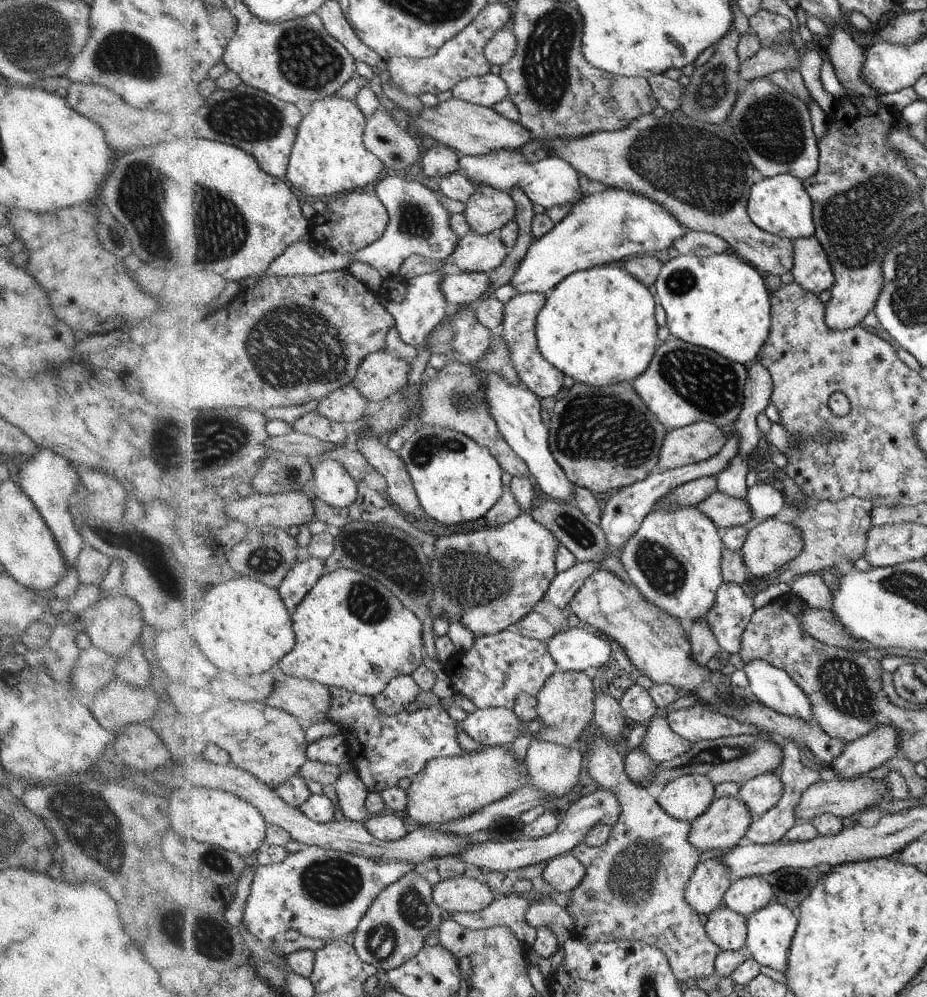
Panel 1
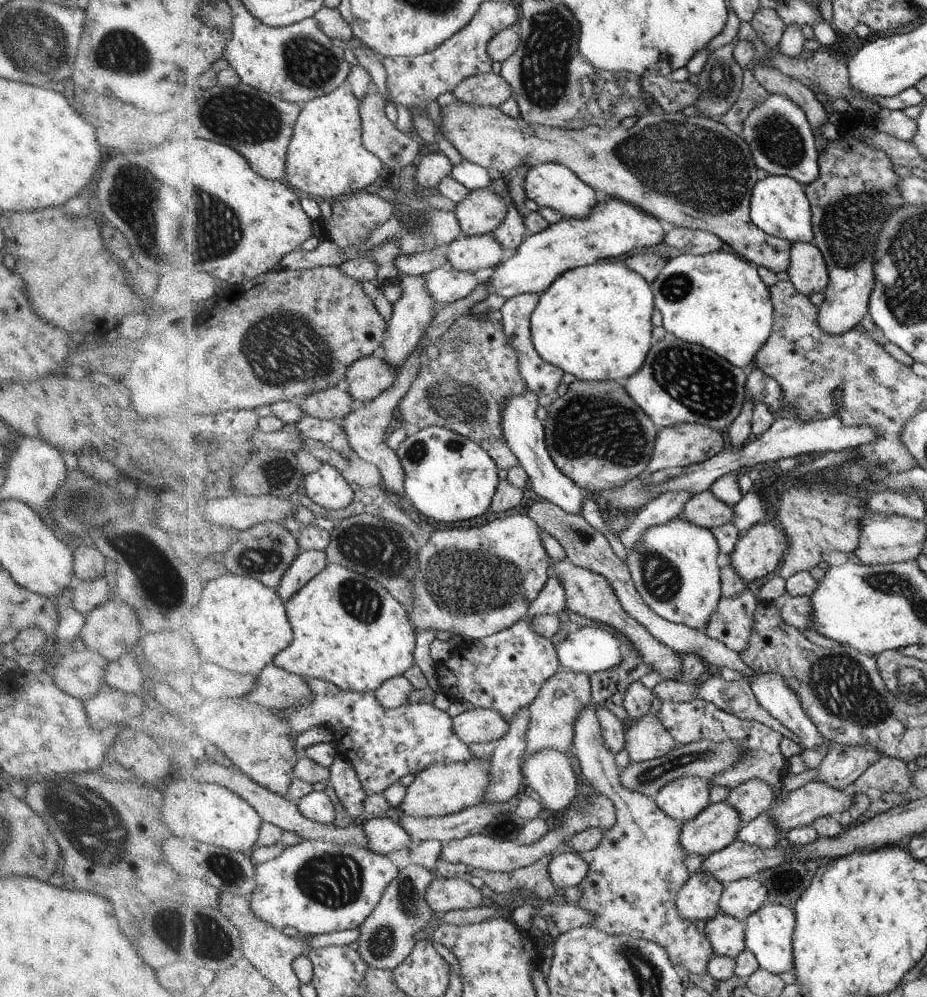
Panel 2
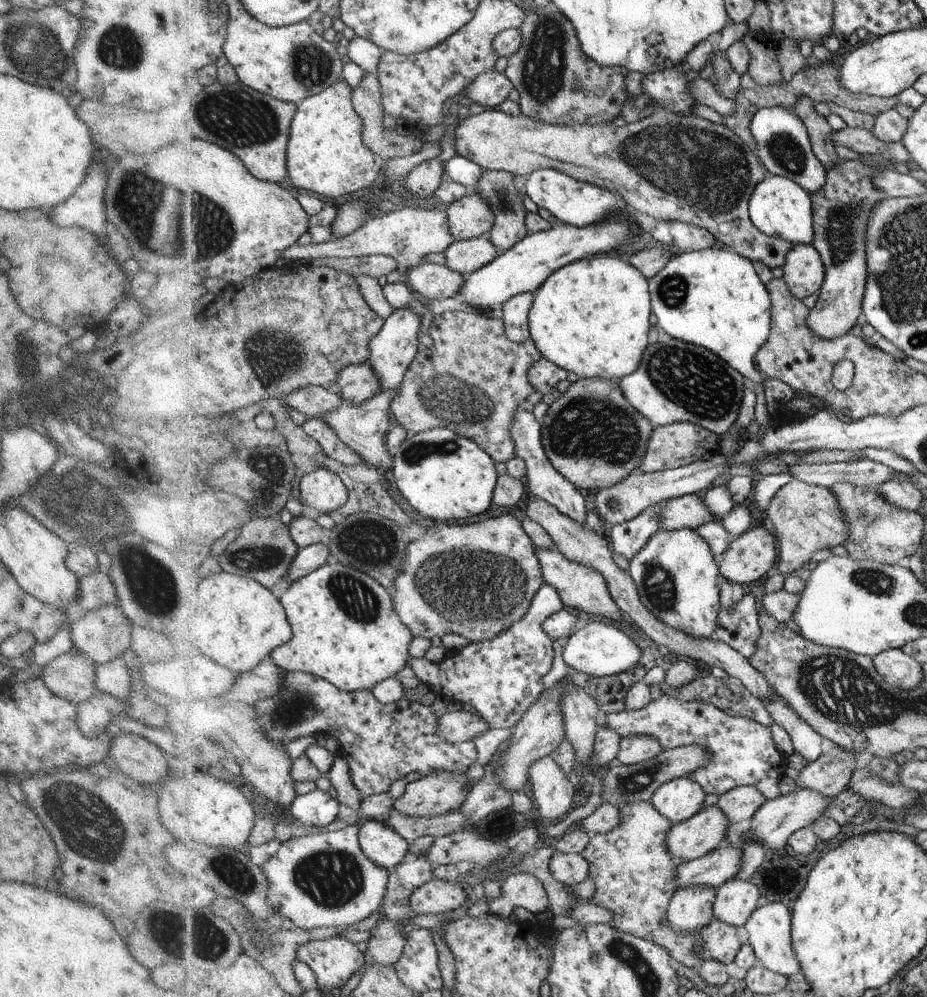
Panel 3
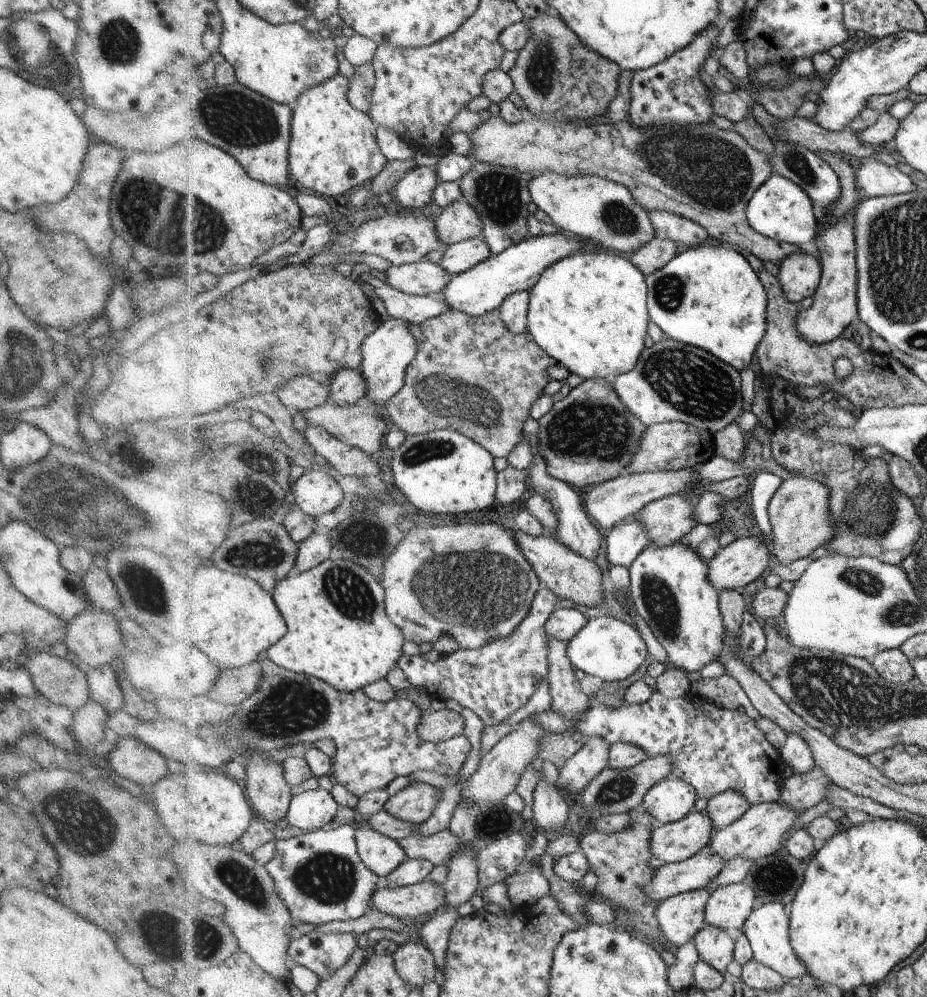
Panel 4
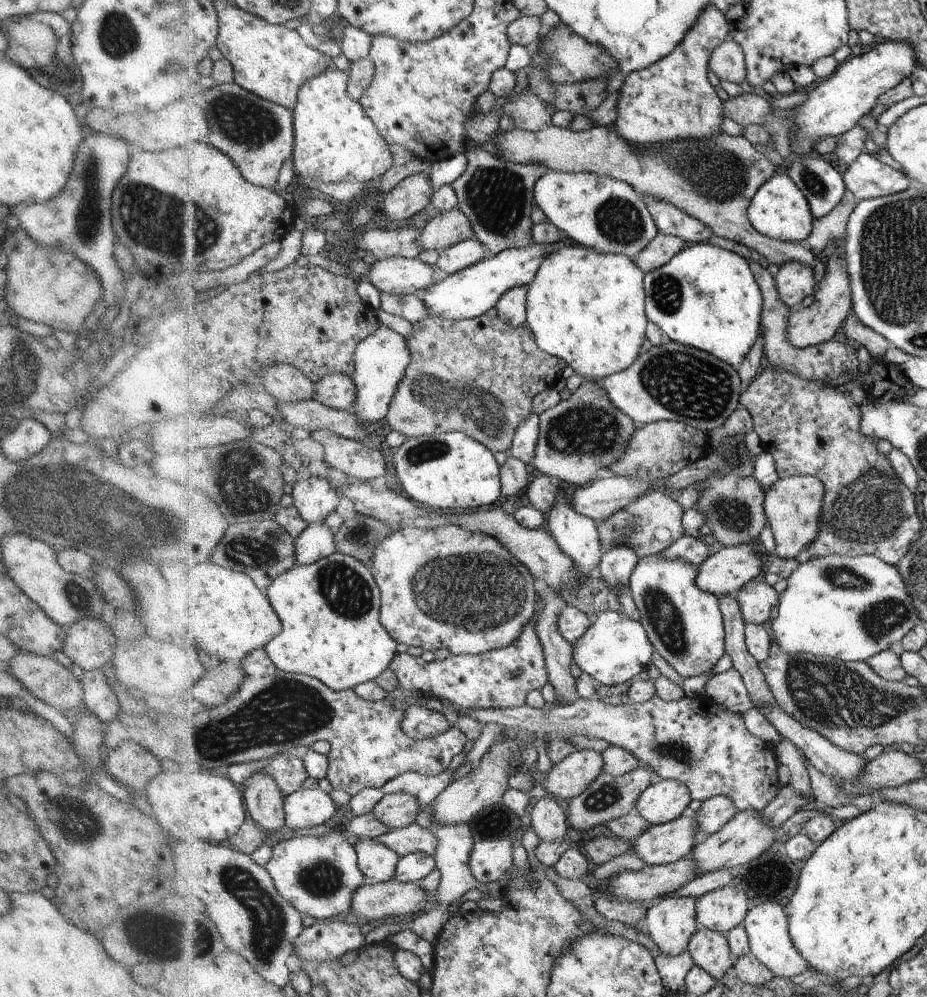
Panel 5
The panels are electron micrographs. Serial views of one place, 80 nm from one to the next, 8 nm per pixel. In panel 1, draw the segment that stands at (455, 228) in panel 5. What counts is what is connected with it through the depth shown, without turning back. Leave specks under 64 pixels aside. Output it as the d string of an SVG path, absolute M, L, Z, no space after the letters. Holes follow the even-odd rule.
M477 187L466 202L466 215L471 230L481 235L497 233L503 226L515 220L516 207L508 191L494 187Z

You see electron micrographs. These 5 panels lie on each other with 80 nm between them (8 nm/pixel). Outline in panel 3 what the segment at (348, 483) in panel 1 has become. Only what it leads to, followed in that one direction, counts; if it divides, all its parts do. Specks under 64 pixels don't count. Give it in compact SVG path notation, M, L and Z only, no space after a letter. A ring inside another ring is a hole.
M326 468L306 474L300 490L304 504L322 515L342 508L350 500L350 491L342 477Z

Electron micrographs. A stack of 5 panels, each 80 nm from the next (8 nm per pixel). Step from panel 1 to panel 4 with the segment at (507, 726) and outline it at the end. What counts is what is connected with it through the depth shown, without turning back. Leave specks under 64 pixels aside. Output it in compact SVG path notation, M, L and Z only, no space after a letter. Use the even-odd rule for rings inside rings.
M443 709L436 712L424 712L419 725L421 735L435 743L447 741L464 732L464 719L460 713L452 709Z

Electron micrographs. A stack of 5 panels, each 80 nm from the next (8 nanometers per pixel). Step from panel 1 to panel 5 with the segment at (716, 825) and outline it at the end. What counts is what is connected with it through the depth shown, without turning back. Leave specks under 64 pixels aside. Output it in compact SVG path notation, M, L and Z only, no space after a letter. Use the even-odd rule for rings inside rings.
M689 814L672 822L650 826L632 841L632 853L648 866L666 865L690 855L698 824Z

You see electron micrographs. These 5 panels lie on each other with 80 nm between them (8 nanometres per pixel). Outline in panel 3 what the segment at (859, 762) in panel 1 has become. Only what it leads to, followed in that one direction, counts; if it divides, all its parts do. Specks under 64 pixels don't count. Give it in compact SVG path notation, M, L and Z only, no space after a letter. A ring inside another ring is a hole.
M834 746L824 752L815 762L800 770L791 790L814 790L826 798L847 792L846 786L856 768L854 753Z

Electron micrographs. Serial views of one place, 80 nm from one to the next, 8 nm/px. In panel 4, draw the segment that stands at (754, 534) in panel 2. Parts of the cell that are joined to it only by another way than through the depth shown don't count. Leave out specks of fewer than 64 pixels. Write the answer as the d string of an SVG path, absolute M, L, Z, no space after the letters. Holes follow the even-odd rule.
M744 534L720 548L716 556L708 563L710 565L710 576L708 580L721 589L743 590L750 582L754 582L762 576L762 572L768 568L770 558L773 558L771 545L768 541Z

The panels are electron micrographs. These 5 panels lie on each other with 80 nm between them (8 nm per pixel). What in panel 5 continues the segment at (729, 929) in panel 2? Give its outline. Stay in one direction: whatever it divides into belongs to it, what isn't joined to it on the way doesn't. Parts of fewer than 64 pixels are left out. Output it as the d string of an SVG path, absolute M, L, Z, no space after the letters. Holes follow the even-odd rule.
M698 927L698 931L691 937L687 951L696 966L706 970L718 981L724 978L726 970L732 966L729 943L720 932Z

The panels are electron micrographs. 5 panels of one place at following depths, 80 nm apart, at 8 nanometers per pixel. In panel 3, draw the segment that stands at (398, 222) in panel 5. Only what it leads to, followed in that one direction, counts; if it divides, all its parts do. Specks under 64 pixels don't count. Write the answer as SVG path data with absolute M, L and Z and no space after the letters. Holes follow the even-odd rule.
M439 158L423 162L415 168L404 182L408 192L419 198L428 198L434 195L444 180L444 166Z

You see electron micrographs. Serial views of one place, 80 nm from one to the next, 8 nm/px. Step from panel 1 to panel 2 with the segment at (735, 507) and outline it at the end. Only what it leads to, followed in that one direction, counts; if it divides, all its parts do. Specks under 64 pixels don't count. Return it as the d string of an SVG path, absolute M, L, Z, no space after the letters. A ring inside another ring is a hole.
M706 490L684 502L684 510L678 514L678 518L711 530L732 523L735 520L735 508L718 500L711 490Z

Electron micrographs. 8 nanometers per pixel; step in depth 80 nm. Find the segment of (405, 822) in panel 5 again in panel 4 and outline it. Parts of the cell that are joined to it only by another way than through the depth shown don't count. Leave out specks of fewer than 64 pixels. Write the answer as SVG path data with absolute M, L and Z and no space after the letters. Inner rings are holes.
M414 781L400 794L393 796L385 809L405 821L422 824L432 818L433 810L442 799L442 788Z

